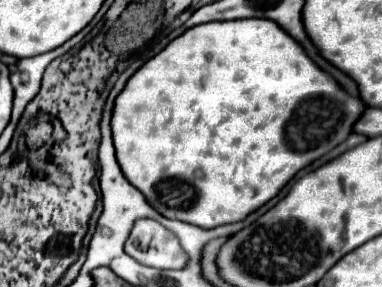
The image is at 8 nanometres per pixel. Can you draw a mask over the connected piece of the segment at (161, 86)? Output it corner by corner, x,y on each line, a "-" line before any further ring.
246,18
246,20
234,20
234,22
208,22
194,26
174,38
160,54
150,58
146,64
142,64
132,78
126,82
124,90
114,100
112,110
112,138
116,148
116,160
120,164
120,170
124,172
126,180
130,180
132,186
136,186
148,204
156,208
162,216
188,222
200,228
214,228
222,224
232,224
242,218
246,218
252,210
266,204
270,198
274,198
288,180
308,166
312,160
320,158
322,154
336,148
340,142
348,138
352,132
352,124
360,118
364,112
364,104
360,98
348,96
326,72
322,72
302,50
302,46
290,38
282,28
278,28
272,20
262,18

